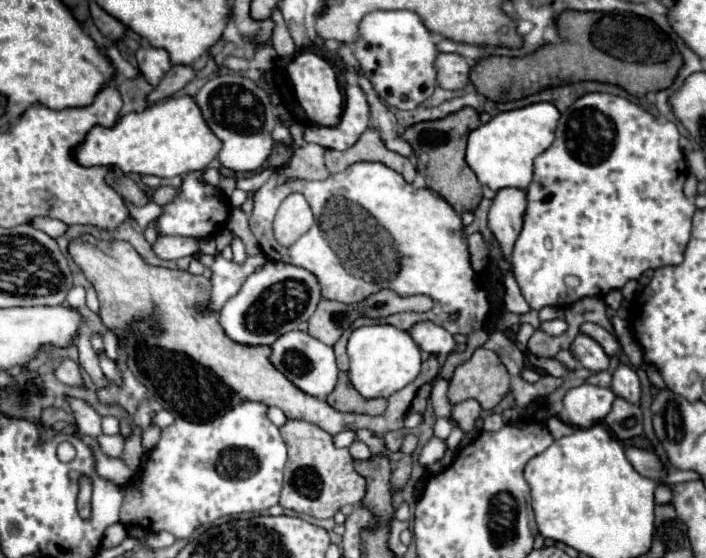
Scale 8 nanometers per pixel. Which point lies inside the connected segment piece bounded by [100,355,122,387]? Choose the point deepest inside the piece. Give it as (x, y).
(109, 367)

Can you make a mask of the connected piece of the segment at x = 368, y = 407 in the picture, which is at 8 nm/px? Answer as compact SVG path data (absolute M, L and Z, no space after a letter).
M340 373L334 391L326 397L326 403L342 413L366 413L380 415L386 409L386 399L366 399L348 381L346 373Z

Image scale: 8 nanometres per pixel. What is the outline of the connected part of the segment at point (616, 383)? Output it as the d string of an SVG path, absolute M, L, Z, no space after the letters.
M618 365L618 369L612 375L612 391L616 391L618 397L628 399L630 403L640 403L642 387L636 371L628 365Z

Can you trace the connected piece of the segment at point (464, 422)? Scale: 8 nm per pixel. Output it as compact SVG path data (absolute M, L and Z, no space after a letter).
M468 399L468 401L464 401L464 403L454 405L454 409L452 409L452 419L456 421L456 425L458 425L464 433L468 433L468 431L474 429L474 423L476 423L476 419L480 417L480 413L482 413L480 403L476 403L474 399Z

